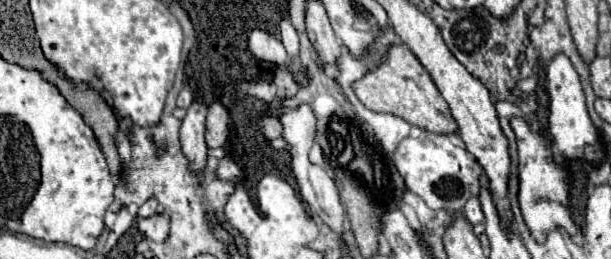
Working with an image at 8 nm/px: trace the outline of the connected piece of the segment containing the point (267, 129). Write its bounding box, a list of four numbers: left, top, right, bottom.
[259,116,281,140]

